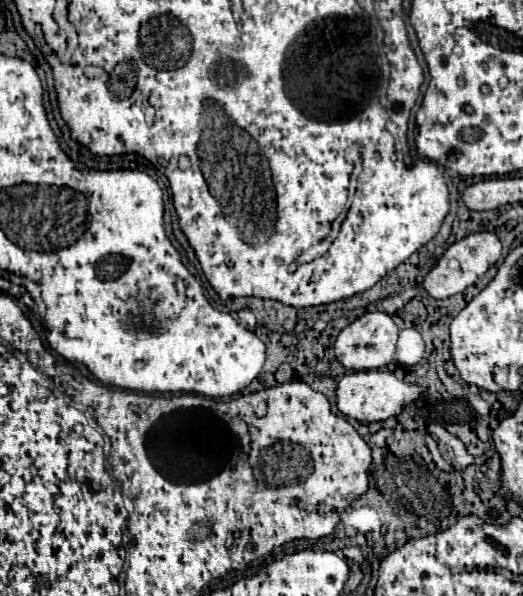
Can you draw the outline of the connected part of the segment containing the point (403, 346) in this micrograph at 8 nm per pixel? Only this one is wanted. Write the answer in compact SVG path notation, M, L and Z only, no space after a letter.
M405 328L399 332L397 362L401 366L415 366L423 358L423 352L425 352L425 344L415 328Z

